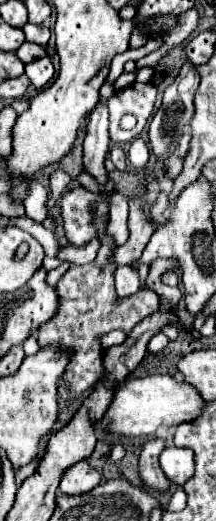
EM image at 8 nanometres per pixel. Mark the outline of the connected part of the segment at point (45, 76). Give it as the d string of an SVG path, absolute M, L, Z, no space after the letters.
M50 57L32 61L30 65L26 65L26 75L28 75L28 79L32 81L32 85L34 85L36 89L42 89L42 87L44 87L46 83L50 83L50 79L54 77L54 67L52 67Z

